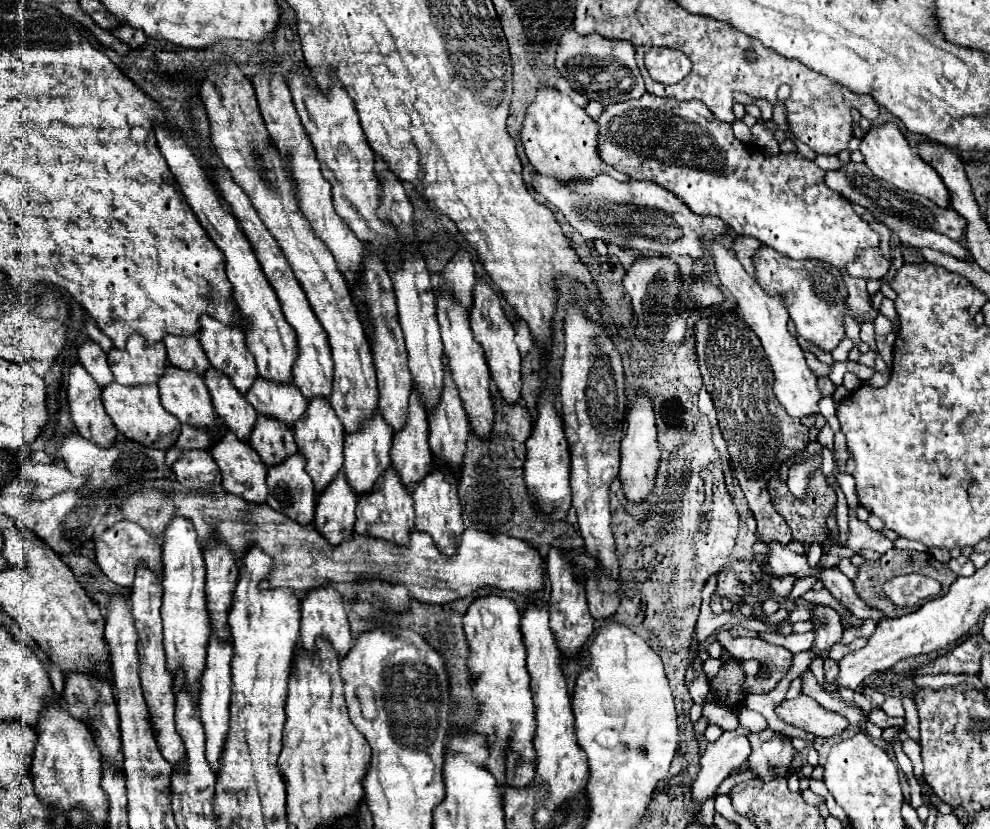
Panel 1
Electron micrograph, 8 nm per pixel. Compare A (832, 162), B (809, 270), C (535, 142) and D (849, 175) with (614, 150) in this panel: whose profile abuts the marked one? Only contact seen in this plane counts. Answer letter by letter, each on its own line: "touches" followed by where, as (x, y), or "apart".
A: touches (819, 166)
B: touches (802, 259)
C: touches (598, 144)
D: touches (835, 190)

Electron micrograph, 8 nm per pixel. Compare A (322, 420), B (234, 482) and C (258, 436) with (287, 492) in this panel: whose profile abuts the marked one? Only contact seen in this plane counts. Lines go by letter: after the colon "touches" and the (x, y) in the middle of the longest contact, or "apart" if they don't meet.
A: touches (307, 472)
B: touches (267, 485)
C: touches (282, 461)

